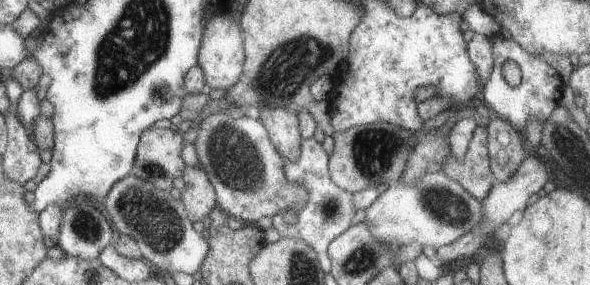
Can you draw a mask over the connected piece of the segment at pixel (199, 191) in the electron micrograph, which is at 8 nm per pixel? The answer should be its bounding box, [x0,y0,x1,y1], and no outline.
[180,165,218,223]

